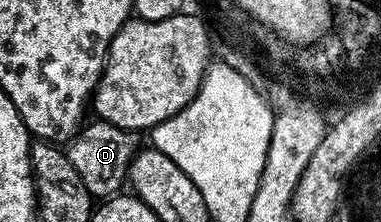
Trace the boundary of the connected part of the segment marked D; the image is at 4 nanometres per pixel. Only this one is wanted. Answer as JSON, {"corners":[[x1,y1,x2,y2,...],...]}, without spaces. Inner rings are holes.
{"corners":[[95,118,84,123,73,139,66,141,65,151,69,162,77,170,81,182,85,182,85,190,93,198,110,198,124,187,131,171,131,160,140,151,139,136,125,128,118,128,109,122]]}

